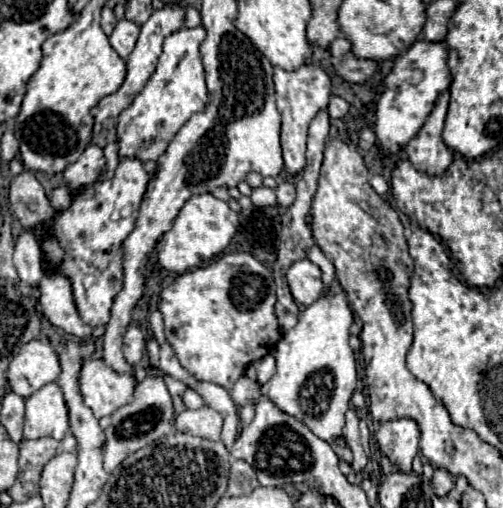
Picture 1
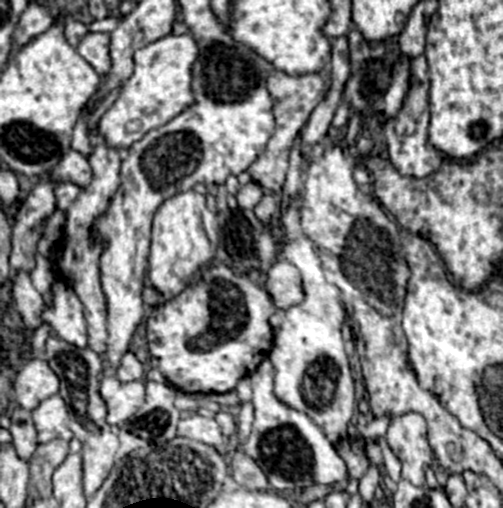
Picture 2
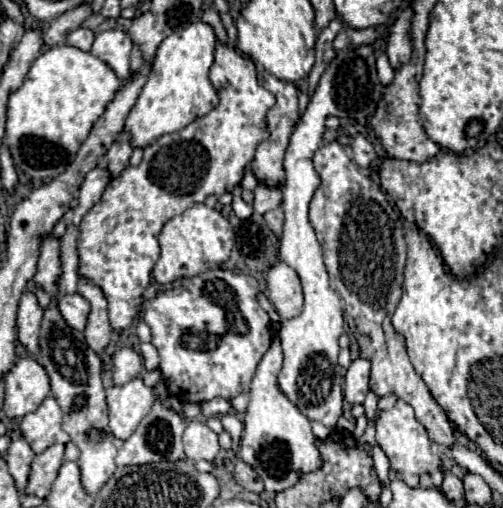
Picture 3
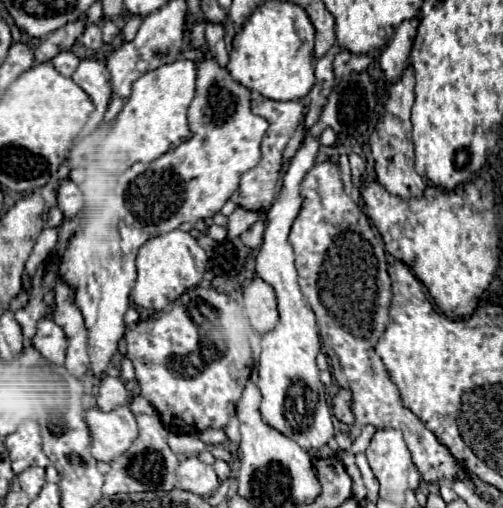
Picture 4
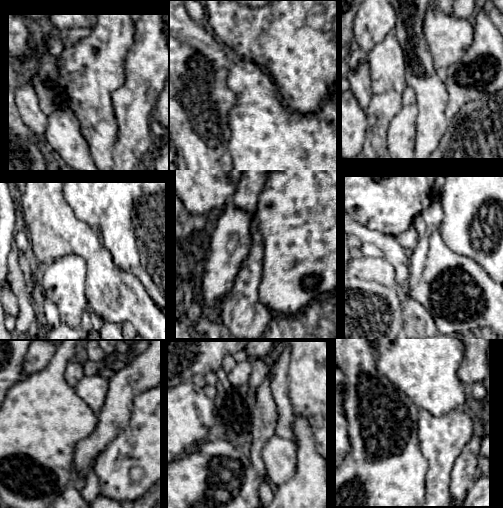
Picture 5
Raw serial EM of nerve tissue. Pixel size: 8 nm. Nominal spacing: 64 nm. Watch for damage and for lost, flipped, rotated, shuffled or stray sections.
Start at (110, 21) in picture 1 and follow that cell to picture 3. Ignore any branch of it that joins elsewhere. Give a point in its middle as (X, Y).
(81, 38)

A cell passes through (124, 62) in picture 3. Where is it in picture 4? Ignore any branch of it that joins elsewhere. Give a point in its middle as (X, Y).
(91, 75)

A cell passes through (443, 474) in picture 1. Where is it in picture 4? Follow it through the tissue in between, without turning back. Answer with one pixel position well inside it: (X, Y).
(436, 507)

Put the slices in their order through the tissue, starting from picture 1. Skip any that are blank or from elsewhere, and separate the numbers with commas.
1, 5, 2, 4, 3

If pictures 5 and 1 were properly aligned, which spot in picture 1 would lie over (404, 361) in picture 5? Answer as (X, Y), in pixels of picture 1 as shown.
(259, 18)

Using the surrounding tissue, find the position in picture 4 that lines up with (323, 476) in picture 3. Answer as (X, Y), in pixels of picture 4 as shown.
(315, 498)

